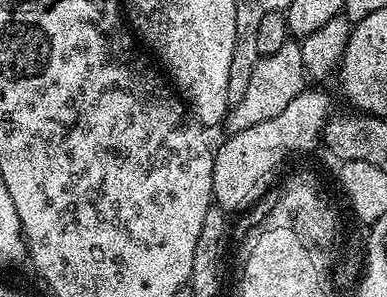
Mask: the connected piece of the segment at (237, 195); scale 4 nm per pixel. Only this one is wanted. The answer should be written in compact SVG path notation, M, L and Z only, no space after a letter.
M303 90L288 102L288 107L276 118L268 122L256 122L248 130L230 132L222 145L213 149L214 165L212 166L213 203L227 214L242 212L250 208L266 188L262 183L285 162L286 156L293 152L306 152L315 143L319 143L322 130L326 127L326 96L322 92Z

